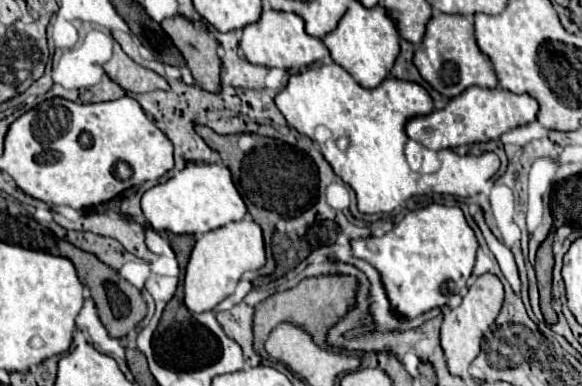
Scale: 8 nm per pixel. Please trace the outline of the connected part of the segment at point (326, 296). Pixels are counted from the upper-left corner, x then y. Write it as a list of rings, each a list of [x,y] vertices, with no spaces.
[[[332,273],[332,275],[318,275],[318,277],[302,279],[296,287],[270,295],[266,301],[262,301],[254,307],[254,351],[258,355],[262,355],[264,359],[268,357],[264,353],[264,341],[268,339],[270,331],[282,321],[292,321],[292,323],[312,331],[316,343],[320,347],[328,347],[326,335],[328,335],[330,327],[342,319],[342,313],[348,313],[352,309],[352,305],[356,305],[356,289],[358,289],[356,277]]]

